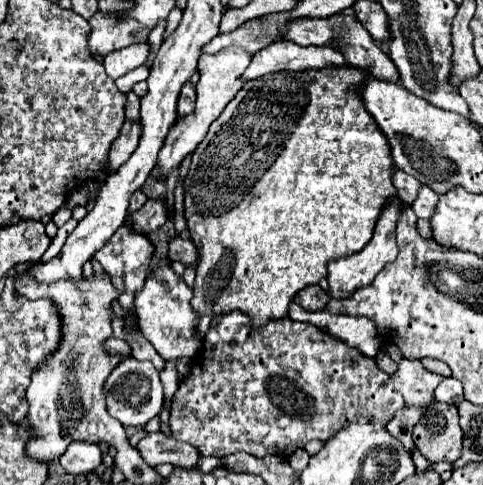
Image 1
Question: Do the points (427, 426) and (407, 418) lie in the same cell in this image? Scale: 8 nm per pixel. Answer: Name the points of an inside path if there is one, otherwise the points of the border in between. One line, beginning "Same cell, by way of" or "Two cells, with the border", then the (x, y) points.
Two cells, with the border (415, 446), (415, 443), (412, 439), (412, 431), (415, 427), (415, 424), (417, 424), (417, 422), (420, 420), (422, 409)

